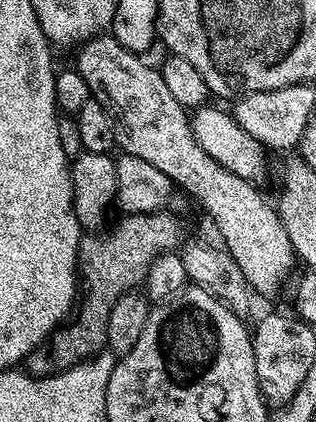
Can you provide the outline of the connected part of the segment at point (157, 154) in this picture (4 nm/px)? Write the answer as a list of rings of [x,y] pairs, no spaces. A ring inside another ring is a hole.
[[[110,34],[95,36],[88,40],[86,44],[78,49],[79,57],[73,61],[74,67],[89,82],[89,90],[92,97],[111,116],[111,125],[115,128],[115,142],[126,155],[145,158],[149,166],[157,166],[172,182],[180,189],[183,188],[195,200],[200,200],[207,207],[207,212],[211,215],[211,220],[215,223],[215,228],[219,231],[219,236],[223,239],[222,247],[226,249],[237,266],[248,280],[250,287],[256,293],[263,296],[271,296],[279,288],[279,283],[291,272],[291,267],[297,264],[297,257],[293,246],[289,242],[289,234],[285,234],[285,226],[281,222],[276,205],[271,204],[258,192],[256,185],[245,178],[237,178],[225,166],[221,166],[193,138],[193,130],[189,123],[188,109],[182,108],[169,94],[165,86],[165,78],[158,67],[150,68],[146,64],[144,57],[138,52],[131,52],[121,42],[117,42]]]

